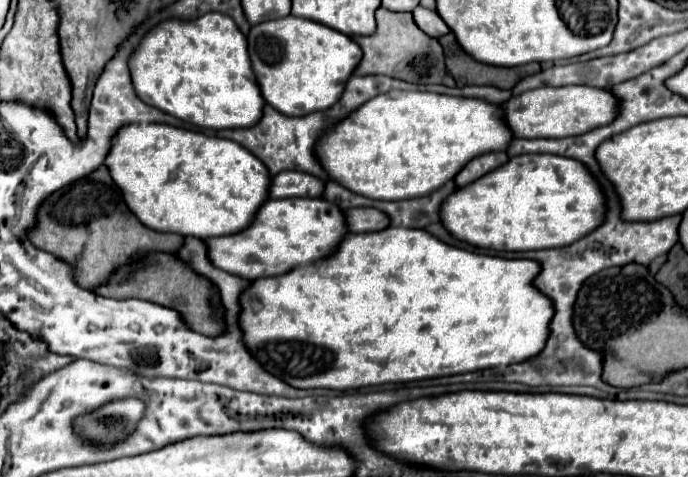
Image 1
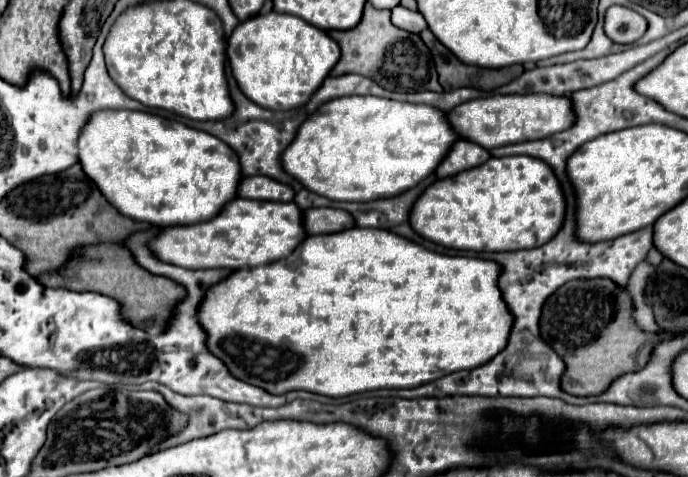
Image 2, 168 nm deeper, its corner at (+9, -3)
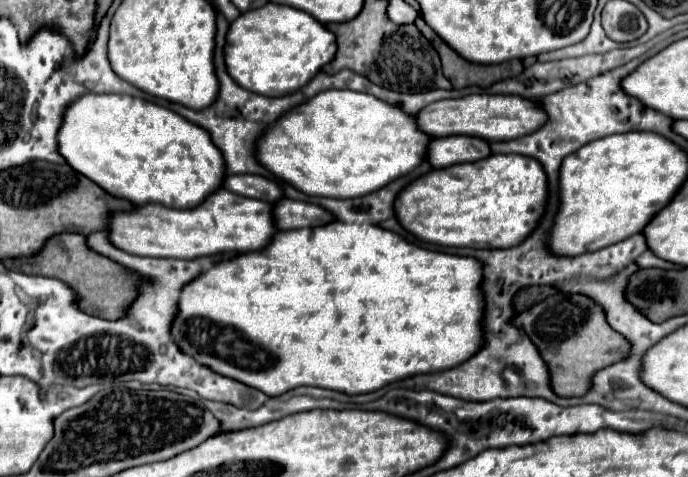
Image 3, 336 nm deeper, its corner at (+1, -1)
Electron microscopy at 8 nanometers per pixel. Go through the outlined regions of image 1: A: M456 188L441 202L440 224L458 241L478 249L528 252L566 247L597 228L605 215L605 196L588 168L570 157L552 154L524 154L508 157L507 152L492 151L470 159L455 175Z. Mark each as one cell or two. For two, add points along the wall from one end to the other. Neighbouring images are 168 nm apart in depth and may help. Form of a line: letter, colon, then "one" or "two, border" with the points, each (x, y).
A: two, border (509, 158), (483, 176), (456, 188)

